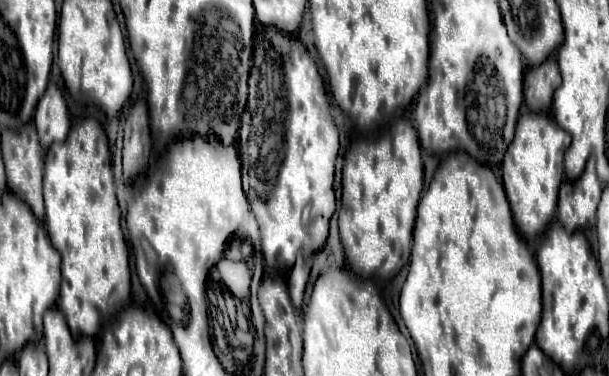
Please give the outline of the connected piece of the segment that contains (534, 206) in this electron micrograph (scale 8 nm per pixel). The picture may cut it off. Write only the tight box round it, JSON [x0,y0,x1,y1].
[503,112,569,238]

